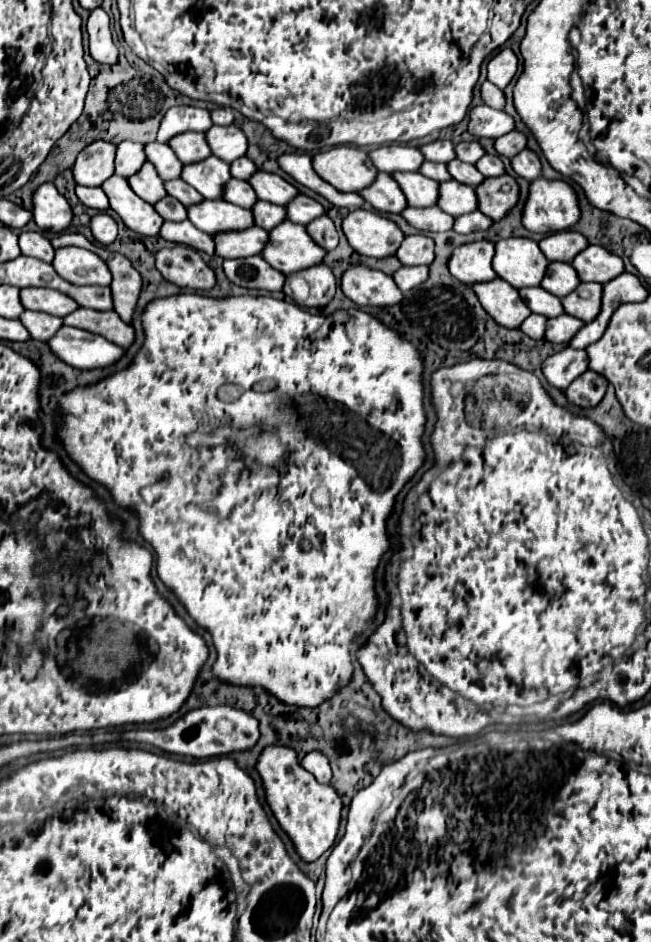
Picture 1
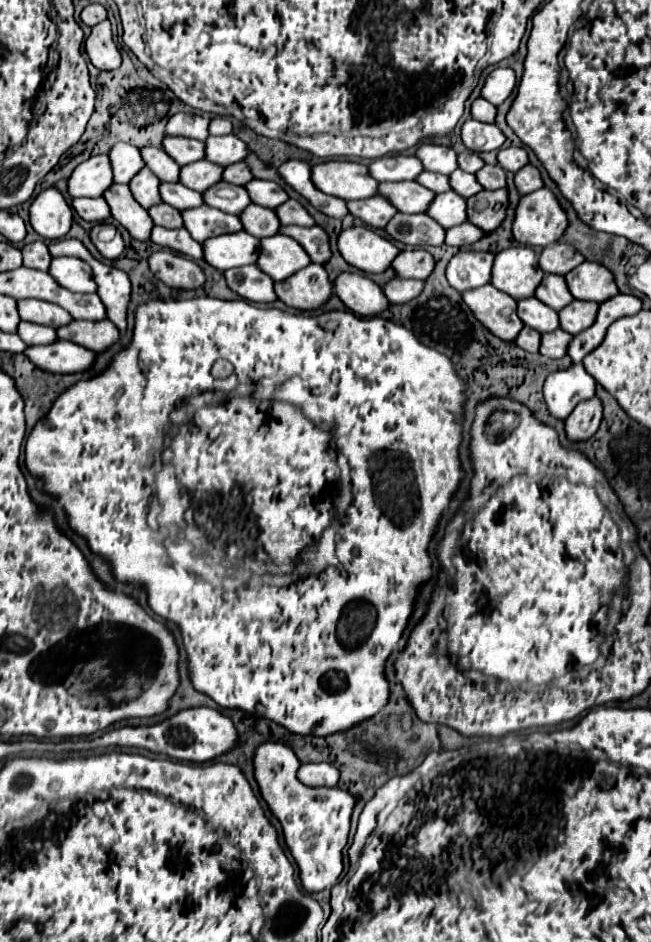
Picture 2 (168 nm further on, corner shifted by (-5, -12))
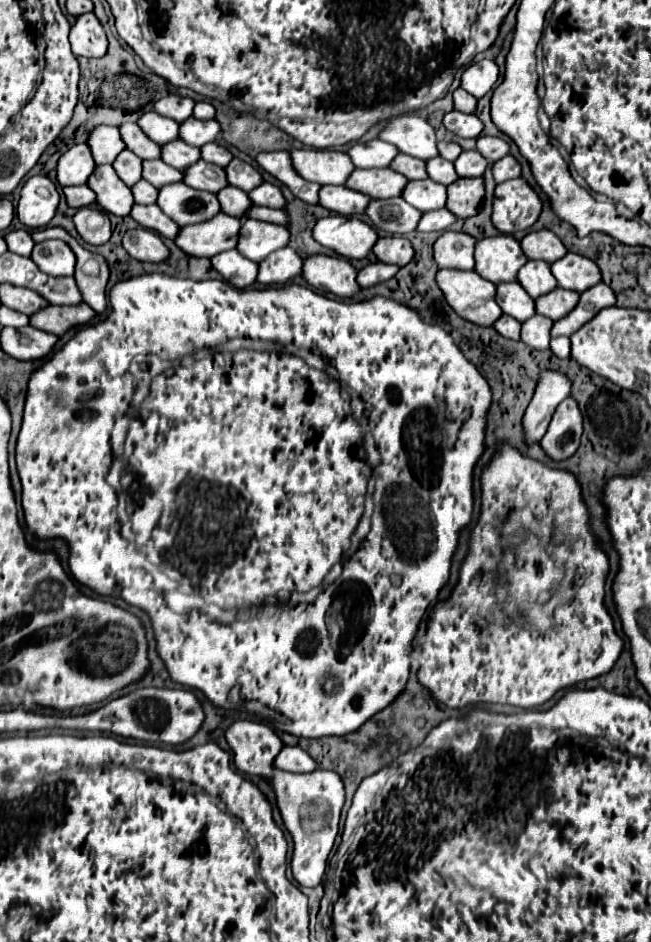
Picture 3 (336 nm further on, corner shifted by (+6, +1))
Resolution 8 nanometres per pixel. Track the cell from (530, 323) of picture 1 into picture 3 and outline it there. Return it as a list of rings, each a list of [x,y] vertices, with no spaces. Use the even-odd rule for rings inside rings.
[[[503,314],[501,318],[495,320],[493,328],[495,328],[501,336],[505,336],[505,338],[509,338],[509,340],[519,340],[521,322],[517,322],[517,320],[511,318],[511,316],[505,316],[505,314]]]

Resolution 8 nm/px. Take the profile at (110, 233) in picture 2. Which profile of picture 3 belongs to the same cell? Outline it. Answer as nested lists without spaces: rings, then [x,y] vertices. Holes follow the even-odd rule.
[[[79,208],[77,214],[73,216],[75,228],[79,232],[79,236],[87,242],[87,244],[105,244],[111,238],[111,224],[107,214],[99,212],[99,210],[91,210],[91,208]]]

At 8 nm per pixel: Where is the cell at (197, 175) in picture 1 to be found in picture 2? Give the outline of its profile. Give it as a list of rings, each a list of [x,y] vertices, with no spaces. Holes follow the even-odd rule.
[[[202,159],[202,161],[196,161],[180,169],[180,183],[192,191],[204,193],[206,189],[222,181],[222,171],[224,169],[220,165]]]

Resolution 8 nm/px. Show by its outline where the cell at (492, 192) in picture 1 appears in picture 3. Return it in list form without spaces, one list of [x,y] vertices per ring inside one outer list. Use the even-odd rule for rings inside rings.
[[[457,178],[447,186],[447,208],[457,218],[469,218],[479,212],[485,196],[483,178]]]

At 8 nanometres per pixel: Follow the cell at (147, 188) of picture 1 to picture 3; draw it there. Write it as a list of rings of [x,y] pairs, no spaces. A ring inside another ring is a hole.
[[[123,150],[117,160],[113,162],[113,168],[117,172],[117,176],[127,184],[133,186],[135,182],[141,180],[141,158],[137,158],[131,150]]]

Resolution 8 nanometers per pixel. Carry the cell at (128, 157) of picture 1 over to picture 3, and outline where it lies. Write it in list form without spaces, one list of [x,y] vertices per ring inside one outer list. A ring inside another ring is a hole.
[[[107,124],[93,128],[93,132],[89,134],[89,140],[87,140],[87,146],[91,148],[95,164],[113,164],[117,154],[125,148],[125,144],[119,136],[119,128],[107,126]]]

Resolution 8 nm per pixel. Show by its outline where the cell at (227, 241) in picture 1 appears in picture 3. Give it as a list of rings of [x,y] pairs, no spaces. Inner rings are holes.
[[[219,212],[213,220],[207,220],[205,224],[181,228],[181,232],[175,236],[175,244],[189,256],[211,258],[223,250],[235,248],[239,228],[239,218]]]

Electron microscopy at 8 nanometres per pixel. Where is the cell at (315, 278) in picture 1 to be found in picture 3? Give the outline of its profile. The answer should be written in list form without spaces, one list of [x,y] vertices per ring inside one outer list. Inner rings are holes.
[[[281,248],[277,252],[271,252],[265,260],[261,260],[257,280],[267,286],[285,284],[287,280],[299,276],[301,268],[303,268],[301,256],[297,256],[297,252],[291,248]]]

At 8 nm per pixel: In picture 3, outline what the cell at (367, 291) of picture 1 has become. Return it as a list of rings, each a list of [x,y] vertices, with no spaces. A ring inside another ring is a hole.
[[[315,254],[303,262],[303,278],[317,290],[349,298],[359,290],[355,268],[341,258]]]

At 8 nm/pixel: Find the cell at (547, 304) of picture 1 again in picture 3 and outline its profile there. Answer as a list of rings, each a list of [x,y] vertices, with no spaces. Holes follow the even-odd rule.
[[[507,282],[497,286],[495,302],[499,308],[503,308],[503,314],[513,316],[519,322],[525,322],[535,314],[535,302],[533,298],[521,288],[519,282]]]

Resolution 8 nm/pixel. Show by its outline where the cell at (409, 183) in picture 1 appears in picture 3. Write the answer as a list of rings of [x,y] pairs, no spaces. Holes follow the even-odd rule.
[[[391,168],[353,170],[351,176],[349,176],[349,182],[345,182],[345,186],[349,186],[351,190],[357,190],[357,192],[361,192],[361,194],[367,194],[369,198],[395,198],[395,196],[401,196],[405,184],[407,184],[407,178],[401,176],[399,172],[391,170]]]

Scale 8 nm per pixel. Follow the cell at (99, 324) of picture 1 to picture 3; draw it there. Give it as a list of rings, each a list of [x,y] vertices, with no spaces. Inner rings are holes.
[[[77,304],[77,306],[45,306],[43,310],[35,312],[31,316],[31,326],[43,330],[43,332],[51,332],[51,334],[65,334],[71,326],[75,324],[85,324],[95,316],[93,308],[89,308],[87,304]]]

